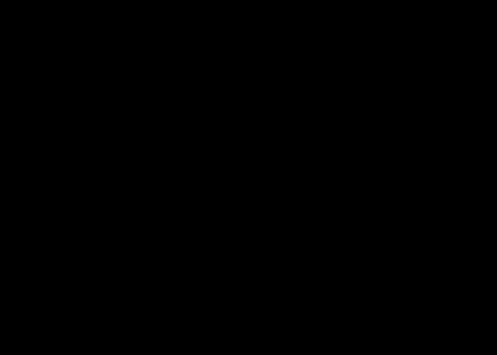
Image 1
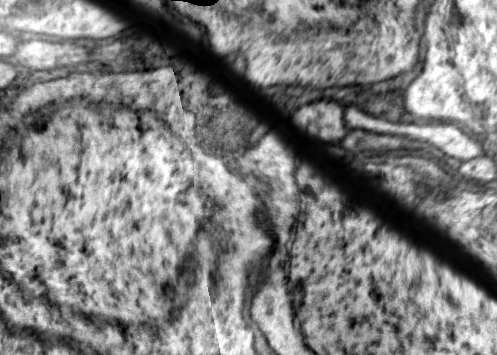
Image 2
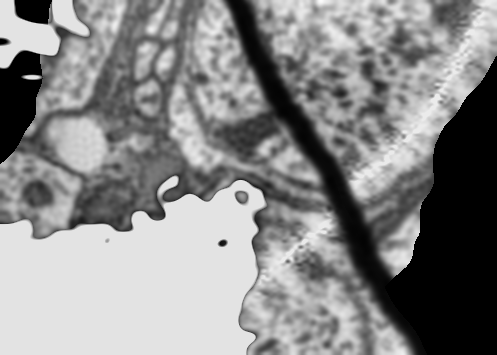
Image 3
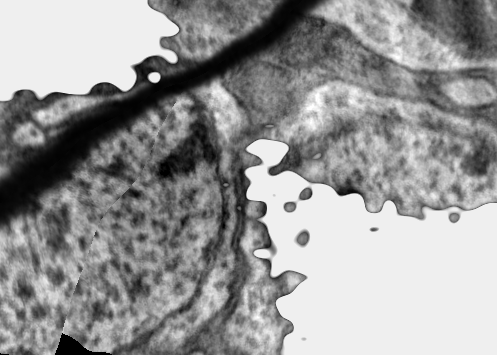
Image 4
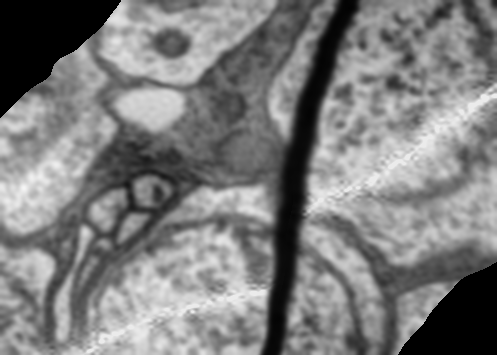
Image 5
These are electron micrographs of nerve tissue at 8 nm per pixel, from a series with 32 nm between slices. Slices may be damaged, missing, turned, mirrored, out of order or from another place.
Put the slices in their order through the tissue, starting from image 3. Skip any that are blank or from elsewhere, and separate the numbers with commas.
3, 4, 5, 2

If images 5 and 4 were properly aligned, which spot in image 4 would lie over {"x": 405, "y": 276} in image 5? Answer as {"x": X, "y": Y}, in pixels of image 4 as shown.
{"x": 222, "y": 344}

